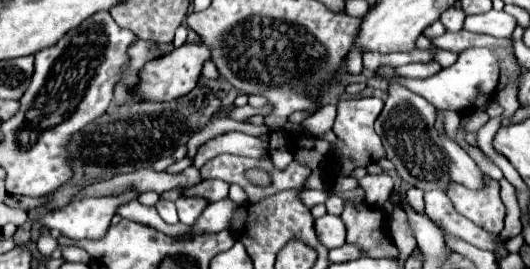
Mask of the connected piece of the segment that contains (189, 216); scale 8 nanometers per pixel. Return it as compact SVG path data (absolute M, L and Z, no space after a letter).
M178 197L176 199L176 209L178 217L182 223L194 223L200 213L206 209L208 201L206 199L196 199L196 197Z

